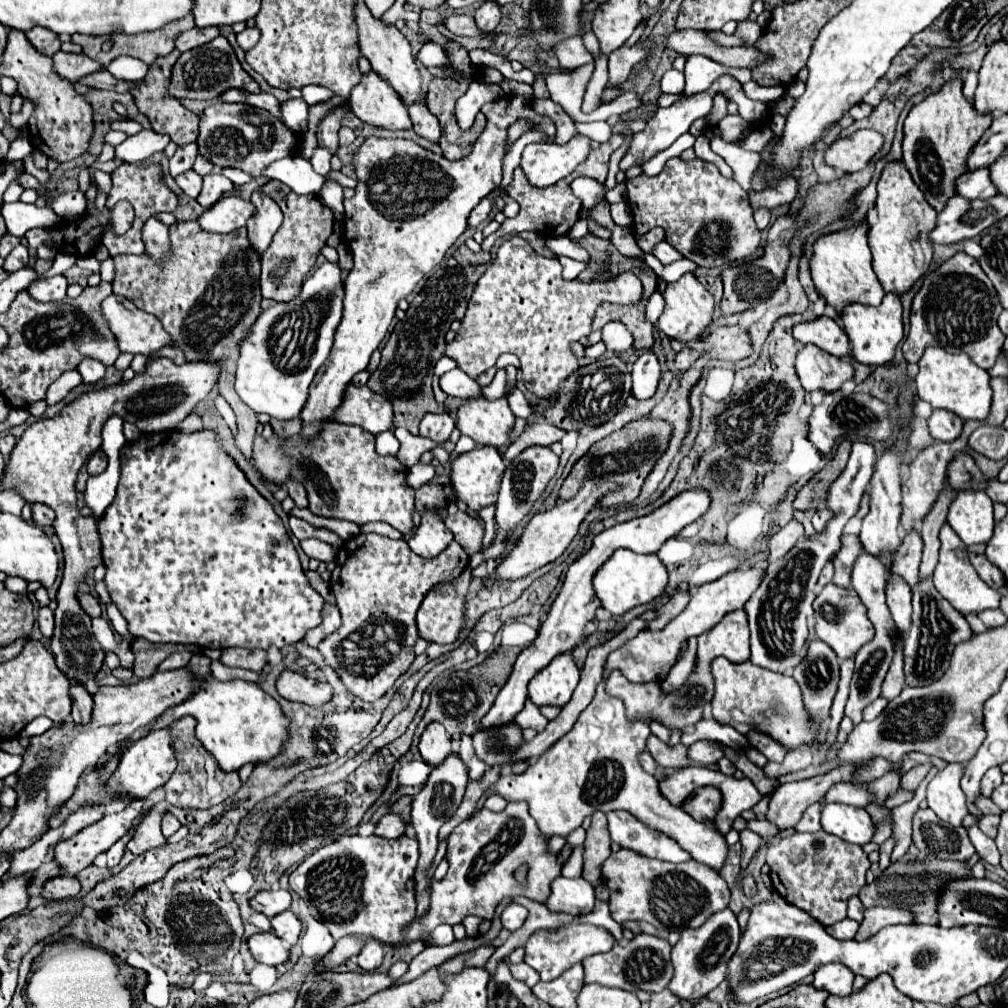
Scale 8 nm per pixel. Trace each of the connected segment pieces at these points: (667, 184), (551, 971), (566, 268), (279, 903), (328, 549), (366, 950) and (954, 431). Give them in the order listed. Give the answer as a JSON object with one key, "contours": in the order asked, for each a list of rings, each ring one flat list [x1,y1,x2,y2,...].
{"contours":[[[671,158,659,176,649,178,641,174,625,184,635,234,639,236,653,226,661,226,665,240,699,266,717,268,735,262,753,254,761,242,747,192,735,180,725,178,711,162]],[[567,924,557,930,537,930,531,934,531,938,525,944,525,962,539,972,541,980,549,982,561,976,563,970,581,962,583,958,597,952,609,952,613,944,615,938,605,928,589,926,589,924]],[[556,256,556,258,561,262,563,267,563,277,568,280,575,279,583,270,586,268,586,264,582,262,575,261,566,256]],[[283,888,279,890,261,890,251,900,249,906,269,918,285,912,291,906,291,894]],[[309,538,309,540,301,540,301,548,309,558,317,558,321,562,331,562,337,556,337,550,317,538]],[[367,942,365,946,363,946,363,950,357,954,357,964,363,968,363,970,367,970,367,972,371,972,371,970,375,970,379,964,381,964,381,960,383,960,383,954,385,954,385,948,379,944,379,942]],[[933,410,931,418,929,418,931,436,941,442,955,440,961,434,961,428,963,428,963,420,957,418,957,414,953,414,949,410]]]}

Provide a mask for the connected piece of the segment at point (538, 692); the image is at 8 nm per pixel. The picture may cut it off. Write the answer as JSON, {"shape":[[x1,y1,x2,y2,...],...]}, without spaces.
{"shape":[[571,652,559,654,557,658,551,660,549,666,541,668,529,682,529,698,537,706,565,706,571,696,575,686,579,684,581,670,575,664]]}

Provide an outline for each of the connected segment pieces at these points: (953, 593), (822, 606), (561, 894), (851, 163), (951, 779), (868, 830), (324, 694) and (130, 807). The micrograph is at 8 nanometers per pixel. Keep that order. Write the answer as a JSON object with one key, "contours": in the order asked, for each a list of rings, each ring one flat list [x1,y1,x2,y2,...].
{"contours":[[[947,522,943,524,943,528,939,532,939,540,941,540,939,564,933,572,933,584,941,592,941,596,945,600,949,600,953,604,953,608,959,610,961,614,981,612,981,610,987,610,987,608,999,608,1001,594,995,592,993,588,985,586,985,582,981,582,979,574,975,572,975,568,971,566,971,562,967,558,967,546,961,542,961,538,957,538,957,534,953,532,953,528]],[[832,561,827,562,821,572,819,578,819,586,825,586,819,596,813,602,815,608,815,632,817,638,821,638,825,644,829,644,839,658,851,658,857,654,857,650,861,648,861,644,869,642,873,638,873,624,867,618,867,610,863,606,863,602,857,598,857,594,853,592,853,588,841,588,835,586,832,578,834,575,834,566]],[[555,878,551,884,551,894,543,902,551,912,565,912,565,914,587,914,593,910,595,892,589,882,583,878]],[[857,130,825,148,825,164,841,172,857,172,879,152,883,136,875,130]],[[947,764,927,786,929,808,951,826,963,826,963,818,969,814,967,796,959,786,961,764]],[[825,804,821,812,821,826,851,844,867,844,875,834,875,822,865,808,847,804]],[[293,670,281,672,281,676,277,678,277,692,283,698,289,698,293,702,311,704,311,706,319,706,331,698,331,686,327,686,325,682,307,678]],[[131,802,131,804,127,804,121,812,105,814,101,820,97,820,97,822,93,822,91,826,79,830,79,832,73,834,71,838,59,842,59,844,55,846,55,860,59,862,59,872,61,872,61,874,77,874,77,872,81,872,83,868,87,868,87,866,95,860,97,854,107,852,109,846,111,846,113,842,117,842,117,840,135,824,135,820,139,818,139,814,141,814,141,802]]]}

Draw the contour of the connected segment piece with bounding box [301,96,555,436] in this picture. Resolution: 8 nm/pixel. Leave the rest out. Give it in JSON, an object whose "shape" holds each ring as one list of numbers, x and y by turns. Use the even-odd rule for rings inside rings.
{"shape":[[503,96,485,104,481,112,487,116,487,126,471,154,457,162,437,156,405,138,369,136,353,154,351,164,357,174,357,186,353,198,343,200,343,240,351,248,355,266,345,280,345,310,333,350,321,370,317,370,317,378,313,378,309,398,301,410,303,436,313,436,321,422,337,410,347,384,359,370,367,368,373,350,385,338,399,300,407,298,417,282,441,264,445,252,465,232,469,212,489,192,499,188,507,126,517,118,529,118,547,132,549,140,555,138,553,120,537,116,529,100,521,96]]}

